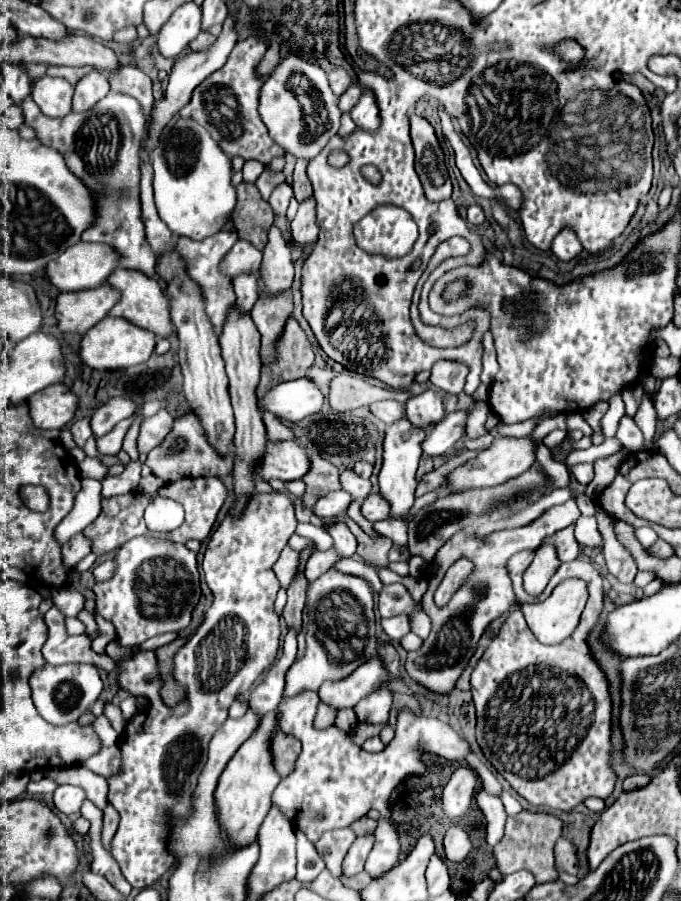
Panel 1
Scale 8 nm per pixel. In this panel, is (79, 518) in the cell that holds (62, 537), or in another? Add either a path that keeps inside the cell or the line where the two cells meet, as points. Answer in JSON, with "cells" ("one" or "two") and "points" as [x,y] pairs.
{"cells":"one","points":[[70,528]]}

